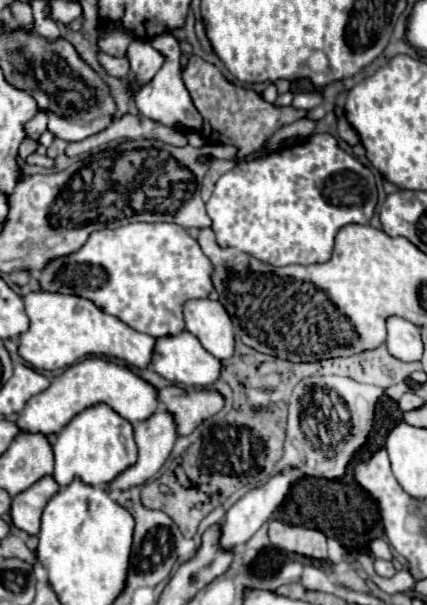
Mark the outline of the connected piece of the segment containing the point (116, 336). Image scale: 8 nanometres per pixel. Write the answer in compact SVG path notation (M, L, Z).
M30 293L24 297L30 329L18 339L18 353L34 367L44 371L56 371L70 367L86 355L106 355L126 361L132 367L146 369L152 361L156 339L122 325L116 317L102 313L92 301L82 297L70 297L62 293Z

